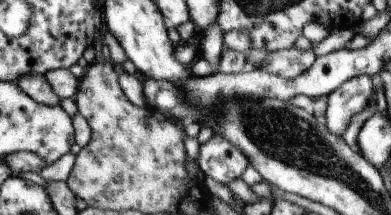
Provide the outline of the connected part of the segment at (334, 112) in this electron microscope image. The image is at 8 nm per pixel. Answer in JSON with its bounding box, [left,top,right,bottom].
[324,75,373,136]

